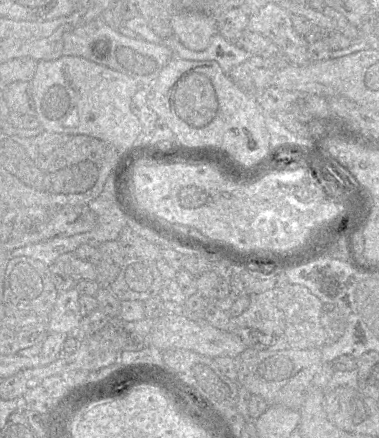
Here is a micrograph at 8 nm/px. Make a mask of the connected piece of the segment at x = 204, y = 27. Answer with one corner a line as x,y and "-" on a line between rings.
181,12
171,19
173,35
186,48
204,50
211,37
217,33
214,17
201,12

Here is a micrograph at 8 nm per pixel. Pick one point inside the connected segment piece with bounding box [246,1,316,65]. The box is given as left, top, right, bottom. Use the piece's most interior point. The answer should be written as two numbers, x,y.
273,21

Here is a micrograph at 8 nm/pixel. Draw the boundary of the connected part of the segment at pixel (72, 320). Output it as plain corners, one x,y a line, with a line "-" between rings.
72,288
58,293
58,297
48,316
48,332
73,335
82,319
79,310
79,292

